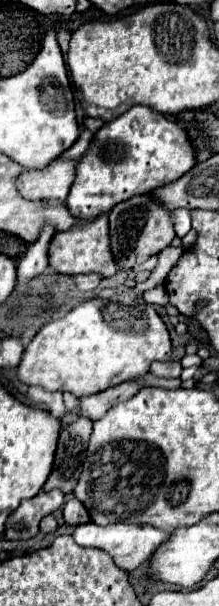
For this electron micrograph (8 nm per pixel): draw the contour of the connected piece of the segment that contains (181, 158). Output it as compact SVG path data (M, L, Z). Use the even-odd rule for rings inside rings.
M132 105L132 109L96 131L90 151L78 163L66 203L74 217L94 219L108 213L108 209L120 201L176 181L182 173L188 173L192 165L194 149L186 131L146 105Z

